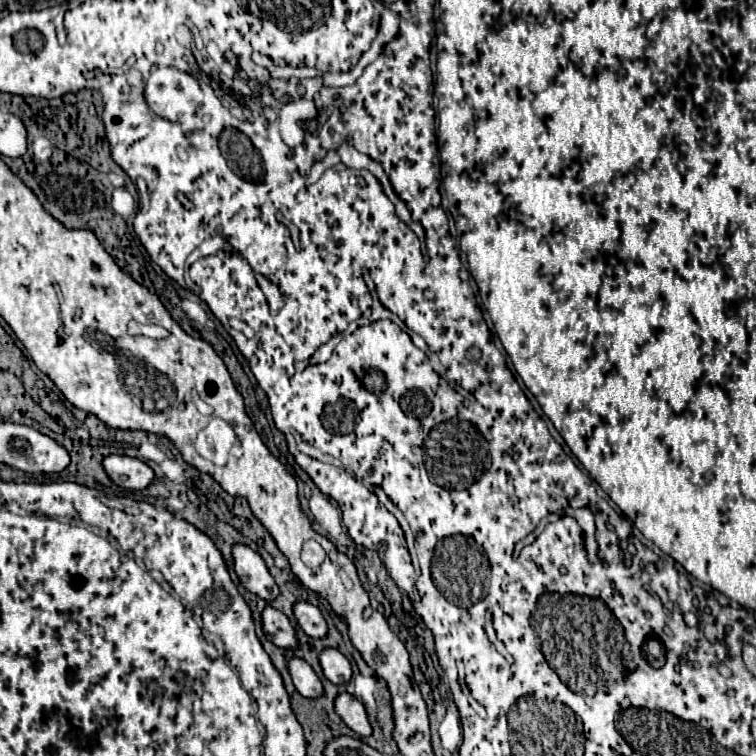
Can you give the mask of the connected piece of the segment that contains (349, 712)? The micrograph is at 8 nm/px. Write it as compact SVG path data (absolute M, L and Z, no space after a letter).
M343 692L337 696L335 700L335 712L341 716L341 720L361 738L367 738L373 734L367 710L363 706L363 702L359 702L355 696Z

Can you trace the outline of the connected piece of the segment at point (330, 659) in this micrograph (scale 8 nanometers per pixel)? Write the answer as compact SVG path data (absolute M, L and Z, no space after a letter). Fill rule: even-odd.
M325 648L325 650L319 654L319 660L321 660L323 674L327 676L327 680L331 680L333 684L339 684L339 686L345 686L345 684L351 682L351 678L353 678L353 668L351 668L349 660L347 660L339 650Z

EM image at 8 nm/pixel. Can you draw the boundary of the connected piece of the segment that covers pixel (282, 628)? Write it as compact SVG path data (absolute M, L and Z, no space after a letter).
M267 606L263 610L263 630L265 630L267 638L279 648L295 650L299 646L295 626L289 622L289 618L283 612L279 612L271 606Z

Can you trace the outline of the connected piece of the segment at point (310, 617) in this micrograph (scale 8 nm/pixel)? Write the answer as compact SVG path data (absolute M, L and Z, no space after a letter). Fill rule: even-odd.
M299 602L295 604L295 616L301 626L301 630L311 636L311 638L325 638L327 636L327 622L321 614L321 610L309 602Z

